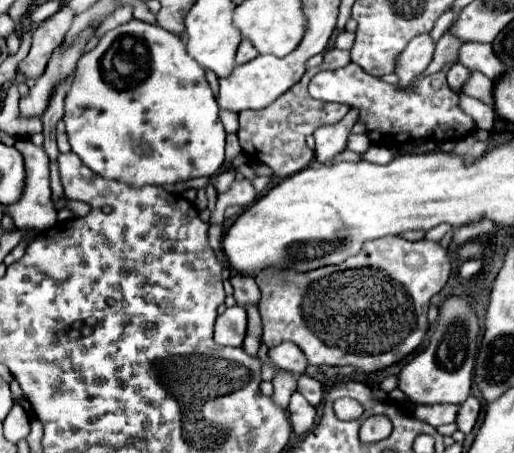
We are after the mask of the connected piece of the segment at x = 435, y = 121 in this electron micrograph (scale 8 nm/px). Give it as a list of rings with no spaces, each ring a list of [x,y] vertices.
[[[349,63],[343,69],[335,69],[335,71],[319,71],[309,83],[309,94],[311,97],[323,102],[339,102],[349,103],[359,111],[359,123],[365,125],[365,133],[371,139],[371,143],[375,145],[385,145],[385,143],[397,143],[403,145],[407,141],[415,141],[415,139],[425,139],[425,141],[457,141],[465,135],[469,135],[469,131],[475,129],[475,121],[465,115],[459,107],[457,107],[457,93],[453,93],[447,87],[447,67],[451,67],[453,63],[447,63],[439,73],[421,77],[415,85],[407,87],[407,89],[399,89],[397,85],[387,85],[383,81],[379,81],[377,77],[367,75],[363,69],[359,69],[355,63]]]

